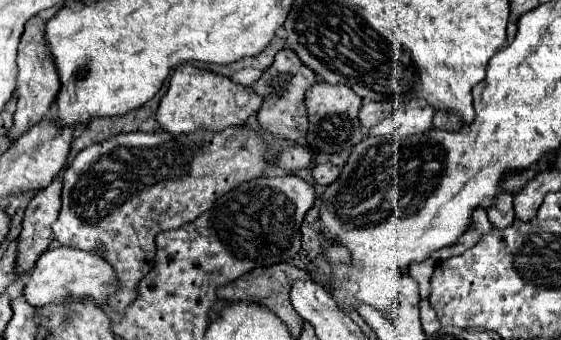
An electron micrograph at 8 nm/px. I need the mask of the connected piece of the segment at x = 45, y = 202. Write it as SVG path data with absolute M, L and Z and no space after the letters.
M55 176L51 184L39 190L33 200L27 204L23 216L23 230L19 236L19 254L17 254L17 270L25 274L37 258L51 246L53 230L51 224L57 220L61 210L61 184L63 178Z

